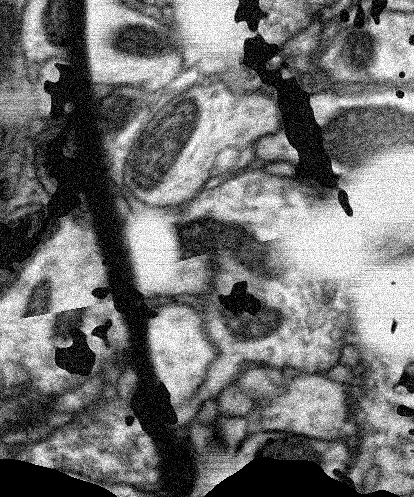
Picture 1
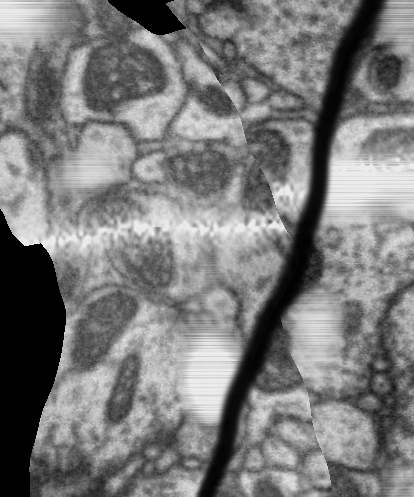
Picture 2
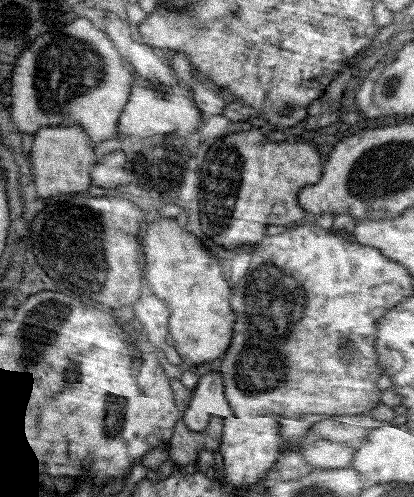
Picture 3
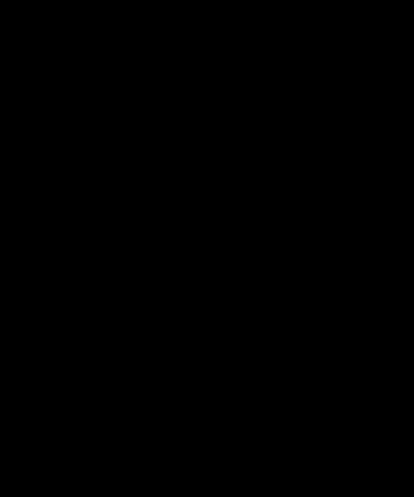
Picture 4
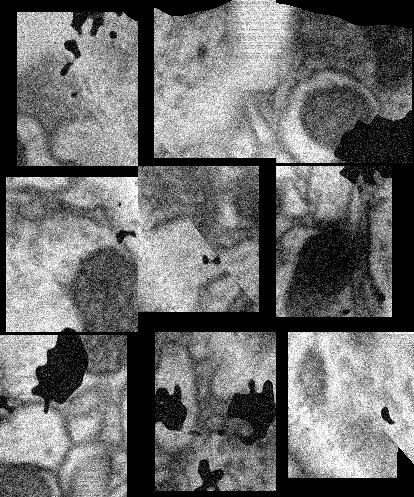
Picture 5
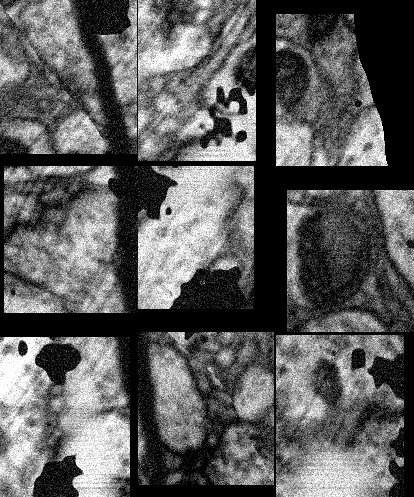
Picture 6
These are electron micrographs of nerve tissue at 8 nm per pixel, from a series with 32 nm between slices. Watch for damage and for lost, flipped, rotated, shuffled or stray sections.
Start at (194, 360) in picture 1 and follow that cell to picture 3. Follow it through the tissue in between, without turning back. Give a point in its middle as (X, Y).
(247, 444)

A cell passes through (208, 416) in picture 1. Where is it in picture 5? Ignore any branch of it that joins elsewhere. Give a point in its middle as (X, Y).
(110, 436)

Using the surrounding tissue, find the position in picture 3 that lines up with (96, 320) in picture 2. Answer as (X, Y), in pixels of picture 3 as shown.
(33, 326)

